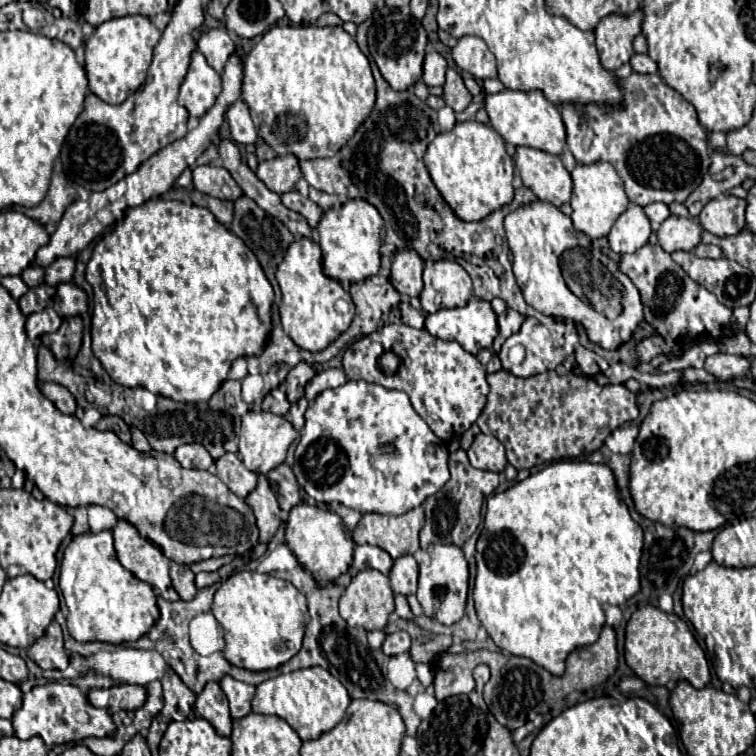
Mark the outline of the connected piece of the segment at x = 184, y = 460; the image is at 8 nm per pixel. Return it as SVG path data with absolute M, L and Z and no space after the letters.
M200 443L180 445L176 449L174 457L178 459L178 463L182 467L194 467L194 469L208 469L214 463L214 459L210 457L210 453Z

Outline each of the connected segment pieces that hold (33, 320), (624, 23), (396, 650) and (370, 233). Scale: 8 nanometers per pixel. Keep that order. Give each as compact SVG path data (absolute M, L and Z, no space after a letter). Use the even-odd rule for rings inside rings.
M46 307L46 309L38 311L38 313L28 315L28 319L26 319L26 333L28 333L30 339L36 339L36 337L40 337L44 333L56 331L60 327L60 323L62 323L60 315L52 307Z
M639 8L628 17L608 15L596 25L594 35L600 63L610 73L614 73L620 65L628 63L630 57L634 55L632 39L640 33L643 16L643 11Z
M396 631L386 635L386 641L382 645L382 651L392 657L392 655L400 655L400 653L408 653L410 651L410 635L406 631Z
M348 199L340 209L324 211L316 231L320 235L320 249L324 261L324 273L340 283L354 283L368 279L380 269L380 245L384 219L378 209L366 199Z

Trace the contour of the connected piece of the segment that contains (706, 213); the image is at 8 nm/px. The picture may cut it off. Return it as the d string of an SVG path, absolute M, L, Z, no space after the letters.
M724 195L724 199L712 199L704 205L702 213L698 215L698 221L702 223L702 229L706 229L712 235L736 235L744 229L744 209L744 199Z

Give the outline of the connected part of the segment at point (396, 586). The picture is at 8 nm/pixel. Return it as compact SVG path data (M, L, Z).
M404 555L394 561L394 567L390 571L390 585L394 593L400 593L404 597L412 595L416 591L418 583L418 563L412 555Z

